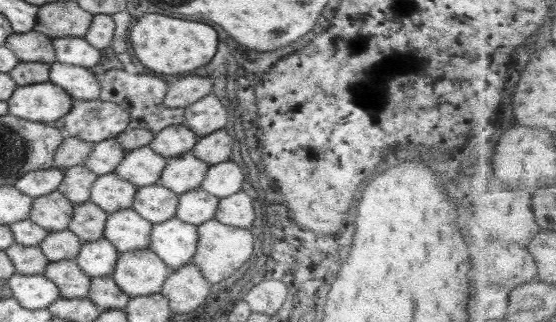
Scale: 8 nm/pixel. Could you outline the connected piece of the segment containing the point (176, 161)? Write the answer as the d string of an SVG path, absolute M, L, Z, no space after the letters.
M190 152L167 158L158 183L177 194L200 187L209 165Z

